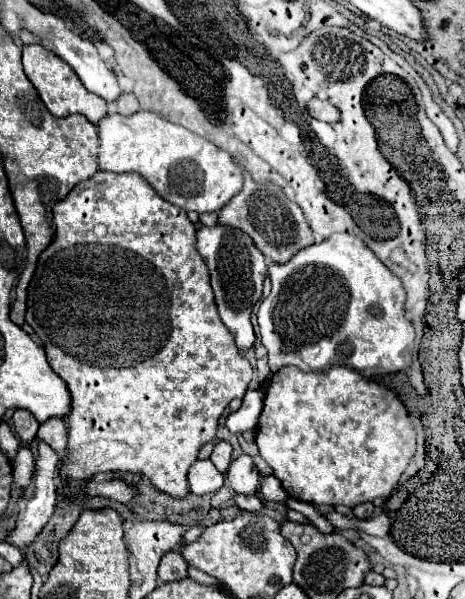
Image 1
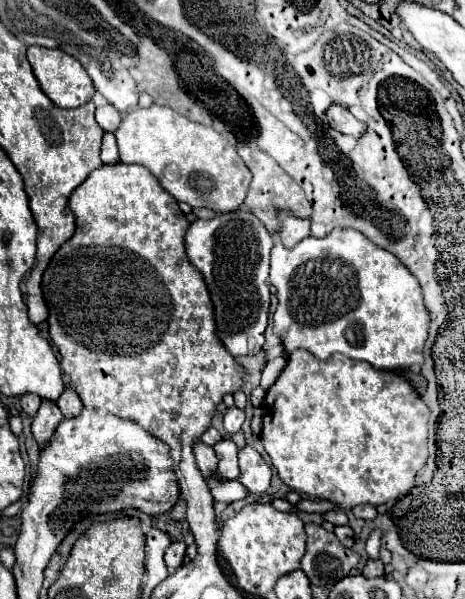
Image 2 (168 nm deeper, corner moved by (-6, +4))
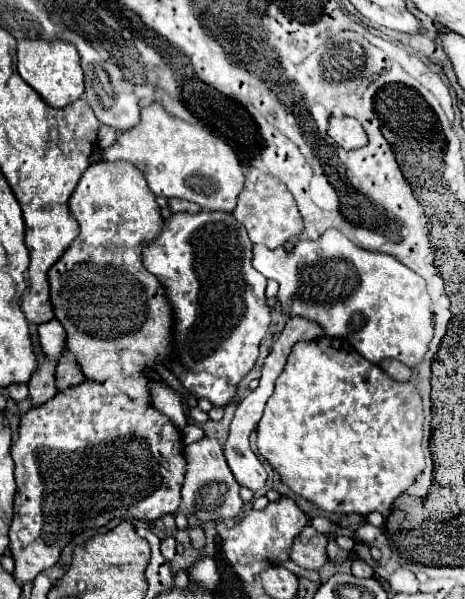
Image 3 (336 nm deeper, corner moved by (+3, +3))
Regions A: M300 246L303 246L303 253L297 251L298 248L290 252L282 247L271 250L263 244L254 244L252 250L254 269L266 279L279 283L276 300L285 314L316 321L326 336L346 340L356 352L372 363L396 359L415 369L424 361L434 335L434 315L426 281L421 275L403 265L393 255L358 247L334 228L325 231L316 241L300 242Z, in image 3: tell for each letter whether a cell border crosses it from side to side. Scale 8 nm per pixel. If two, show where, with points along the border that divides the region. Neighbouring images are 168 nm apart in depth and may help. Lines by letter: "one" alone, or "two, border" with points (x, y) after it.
A: one

